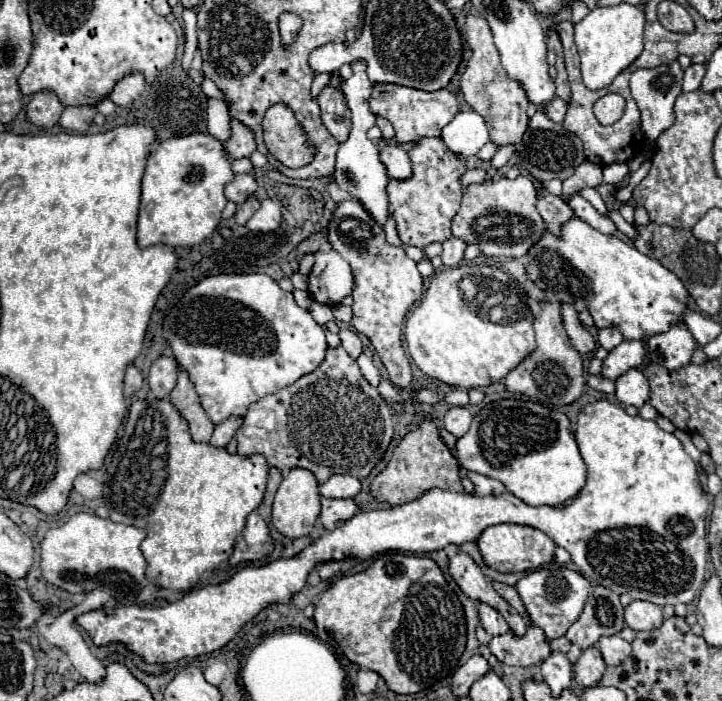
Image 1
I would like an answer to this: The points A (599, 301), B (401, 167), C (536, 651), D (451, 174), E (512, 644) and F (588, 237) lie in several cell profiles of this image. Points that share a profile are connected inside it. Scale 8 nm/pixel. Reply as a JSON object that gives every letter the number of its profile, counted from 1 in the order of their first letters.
{"A":1,"B":2,"C":3,"D":4,"E":3,"F":1}

